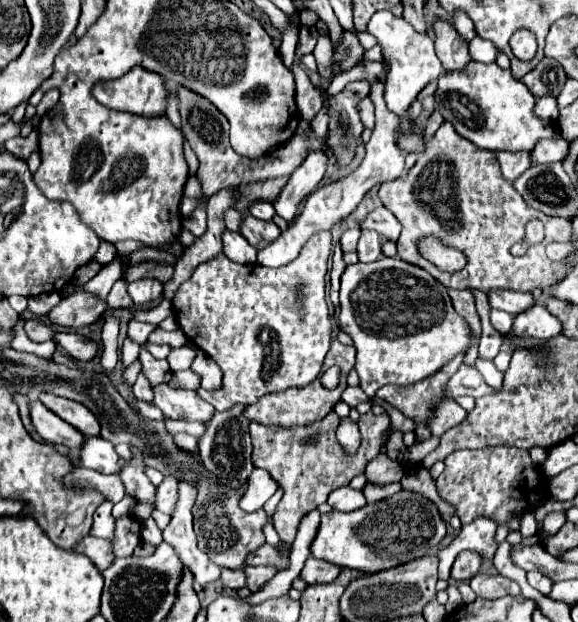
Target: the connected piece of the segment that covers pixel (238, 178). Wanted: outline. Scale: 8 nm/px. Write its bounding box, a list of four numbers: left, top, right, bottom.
[178,87,328,195]

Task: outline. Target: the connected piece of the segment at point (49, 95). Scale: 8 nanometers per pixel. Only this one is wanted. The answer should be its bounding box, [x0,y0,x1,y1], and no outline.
[38,87,60,117]

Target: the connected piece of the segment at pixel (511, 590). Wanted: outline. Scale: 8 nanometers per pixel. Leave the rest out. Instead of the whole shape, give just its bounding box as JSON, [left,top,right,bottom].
[470,575,520,599]

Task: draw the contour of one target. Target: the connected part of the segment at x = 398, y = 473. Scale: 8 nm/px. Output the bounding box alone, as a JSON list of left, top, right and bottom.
[364,453,404,485]

